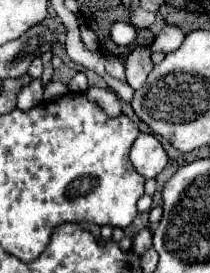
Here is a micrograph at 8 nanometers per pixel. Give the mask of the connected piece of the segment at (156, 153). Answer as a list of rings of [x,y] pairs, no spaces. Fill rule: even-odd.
[[[140,133],[130,149],[130,161],[140,175],[154,179],[166,167],[168,157],[152,133]]]

